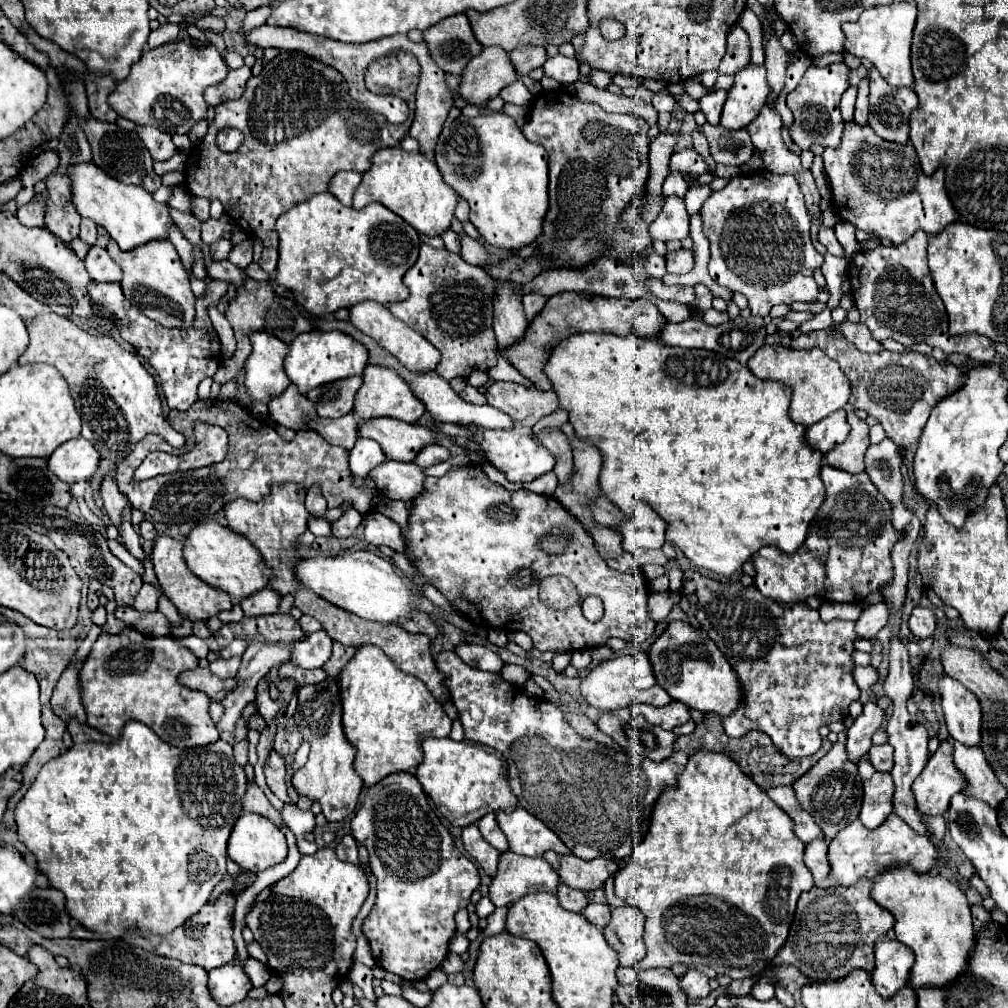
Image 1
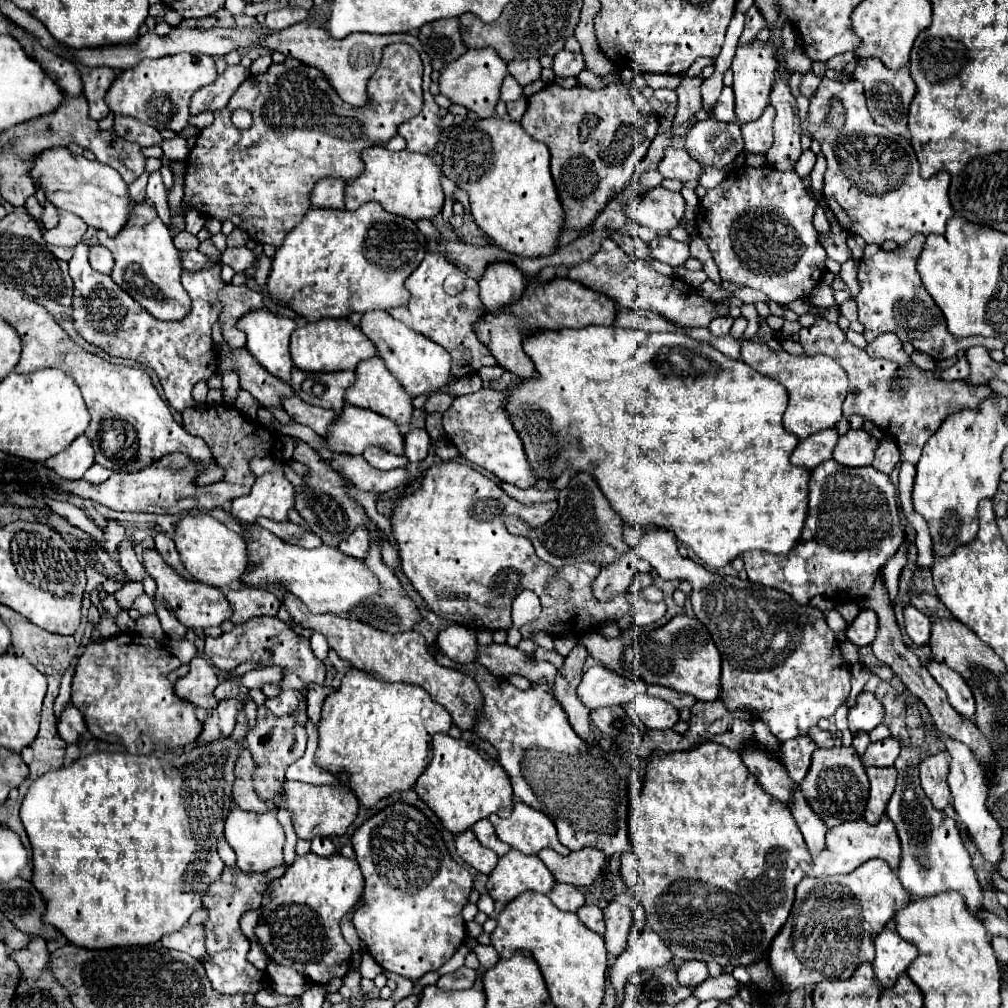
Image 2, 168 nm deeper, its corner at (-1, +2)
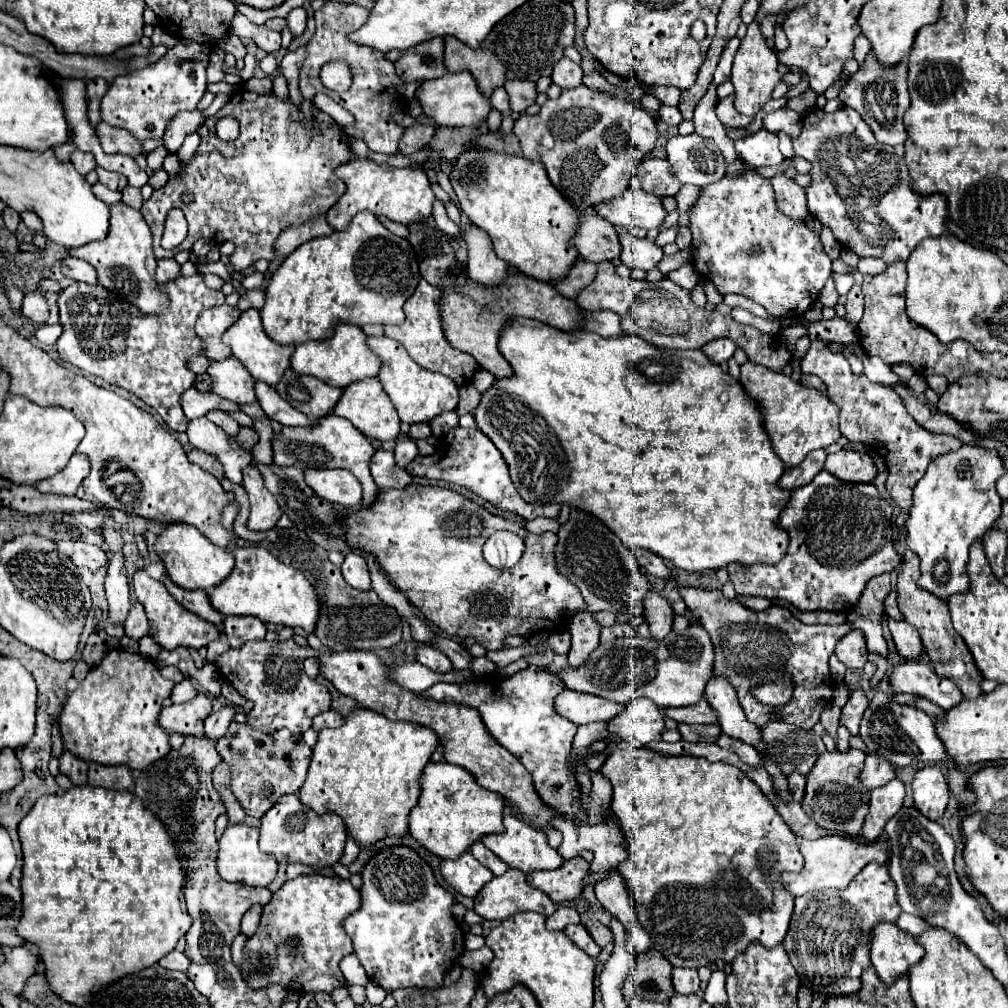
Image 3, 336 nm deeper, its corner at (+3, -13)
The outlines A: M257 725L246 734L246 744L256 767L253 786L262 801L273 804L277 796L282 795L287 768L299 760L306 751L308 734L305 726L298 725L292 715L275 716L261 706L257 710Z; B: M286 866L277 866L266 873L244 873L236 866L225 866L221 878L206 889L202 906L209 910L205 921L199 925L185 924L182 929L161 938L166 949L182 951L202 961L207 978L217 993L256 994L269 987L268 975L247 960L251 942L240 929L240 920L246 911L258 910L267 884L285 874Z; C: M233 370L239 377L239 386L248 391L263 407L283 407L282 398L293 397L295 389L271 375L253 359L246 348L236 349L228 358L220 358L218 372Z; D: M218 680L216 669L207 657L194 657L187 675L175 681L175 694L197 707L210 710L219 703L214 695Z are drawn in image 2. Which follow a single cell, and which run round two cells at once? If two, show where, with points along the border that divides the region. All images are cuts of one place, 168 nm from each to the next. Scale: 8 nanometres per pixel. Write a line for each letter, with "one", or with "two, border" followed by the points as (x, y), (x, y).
A: one
B: two, border (204, 923), (205, 956), (202, 962)
C: one
D: one

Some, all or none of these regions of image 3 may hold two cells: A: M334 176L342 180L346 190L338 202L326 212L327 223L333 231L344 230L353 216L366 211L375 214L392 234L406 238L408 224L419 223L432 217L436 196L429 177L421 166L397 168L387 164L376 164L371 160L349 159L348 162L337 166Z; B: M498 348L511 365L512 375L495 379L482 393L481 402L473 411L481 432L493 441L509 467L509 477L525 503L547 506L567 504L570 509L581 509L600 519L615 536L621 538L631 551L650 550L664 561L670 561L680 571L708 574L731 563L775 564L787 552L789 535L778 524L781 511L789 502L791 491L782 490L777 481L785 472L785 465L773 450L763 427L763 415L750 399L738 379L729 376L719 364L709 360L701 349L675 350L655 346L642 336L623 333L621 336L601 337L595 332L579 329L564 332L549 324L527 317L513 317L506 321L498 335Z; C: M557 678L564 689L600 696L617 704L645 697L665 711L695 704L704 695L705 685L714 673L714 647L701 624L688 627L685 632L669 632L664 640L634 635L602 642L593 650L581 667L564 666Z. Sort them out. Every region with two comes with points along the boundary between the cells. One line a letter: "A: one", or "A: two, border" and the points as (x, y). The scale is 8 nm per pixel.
A: two, border (378, 217), (384, 215), (406, 225)
B: one
C: one

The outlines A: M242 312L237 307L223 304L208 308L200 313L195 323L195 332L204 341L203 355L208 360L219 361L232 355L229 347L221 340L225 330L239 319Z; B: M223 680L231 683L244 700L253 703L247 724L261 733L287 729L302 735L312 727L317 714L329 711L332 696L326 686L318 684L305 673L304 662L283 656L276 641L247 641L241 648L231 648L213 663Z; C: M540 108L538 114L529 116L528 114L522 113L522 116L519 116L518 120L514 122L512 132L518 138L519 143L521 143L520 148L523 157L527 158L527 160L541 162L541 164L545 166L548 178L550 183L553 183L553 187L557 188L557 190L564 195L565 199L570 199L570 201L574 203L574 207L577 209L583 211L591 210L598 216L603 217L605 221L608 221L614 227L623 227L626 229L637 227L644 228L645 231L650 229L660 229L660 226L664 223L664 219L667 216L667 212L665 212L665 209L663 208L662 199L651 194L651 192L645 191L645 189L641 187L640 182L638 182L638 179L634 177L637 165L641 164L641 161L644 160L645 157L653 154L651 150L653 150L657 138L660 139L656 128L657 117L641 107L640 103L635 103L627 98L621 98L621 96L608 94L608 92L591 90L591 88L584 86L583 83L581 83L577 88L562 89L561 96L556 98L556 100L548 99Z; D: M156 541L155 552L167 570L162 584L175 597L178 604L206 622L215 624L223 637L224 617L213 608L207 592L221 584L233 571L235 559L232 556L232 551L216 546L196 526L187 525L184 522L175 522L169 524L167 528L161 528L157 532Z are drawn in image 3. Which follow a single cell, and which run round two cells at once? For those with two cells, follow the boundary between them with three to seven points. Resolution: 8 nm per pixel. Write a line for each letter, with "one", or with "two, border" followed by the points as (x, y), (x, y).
A: one
B: one
C: two, border (634, 177), (621, 193), (598, 203), (591, 210)
D: two, border (166, 575), (180, 587), (185, 589), (203, 589), (206, 592)

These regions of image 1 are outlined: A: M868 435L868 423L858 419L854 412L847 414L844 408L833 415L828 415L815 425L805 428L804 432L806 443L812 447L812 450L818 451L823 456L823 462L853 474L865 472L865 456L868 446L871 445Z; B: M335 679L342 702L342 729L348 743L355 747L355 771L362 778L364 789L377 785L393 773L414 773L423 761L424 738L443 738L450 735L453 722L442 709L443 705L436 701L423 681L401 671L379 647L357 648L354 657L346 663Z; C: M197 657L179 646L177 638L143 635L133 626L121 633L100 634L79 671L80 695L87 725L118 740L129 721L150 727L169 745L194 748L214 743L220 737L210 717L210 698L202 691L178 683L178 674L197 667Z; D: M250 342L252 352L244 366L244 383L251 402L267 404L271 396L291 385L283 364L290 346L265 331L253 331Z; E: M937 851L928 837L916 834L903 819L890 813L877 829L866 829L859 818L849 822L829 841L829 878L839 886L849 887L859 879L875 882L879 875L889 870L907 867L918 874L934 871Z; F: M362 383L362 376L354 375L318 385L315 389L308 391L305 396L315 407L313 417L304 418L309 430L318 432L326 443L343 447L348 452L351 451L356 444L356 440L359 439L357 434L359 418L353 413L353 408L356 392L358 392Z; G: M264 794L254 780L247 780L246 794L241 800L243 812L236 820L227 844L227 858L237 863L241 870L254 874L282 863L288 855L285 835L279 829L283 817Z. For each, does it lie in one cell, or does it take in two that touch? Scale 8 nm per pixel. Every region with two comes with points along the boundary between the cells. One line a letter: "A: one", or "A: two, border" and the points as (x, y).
A: two, border (847, 414), (846, 419), (850, 428), (847, 435), (842, 442), (836, 444), (823, 456)
B: one
C: one
D: one
E: one
F: two, border (352, 412), (336, 418), (314, 415)
G: two, border (243, 812), (256, 812), (278, 826)

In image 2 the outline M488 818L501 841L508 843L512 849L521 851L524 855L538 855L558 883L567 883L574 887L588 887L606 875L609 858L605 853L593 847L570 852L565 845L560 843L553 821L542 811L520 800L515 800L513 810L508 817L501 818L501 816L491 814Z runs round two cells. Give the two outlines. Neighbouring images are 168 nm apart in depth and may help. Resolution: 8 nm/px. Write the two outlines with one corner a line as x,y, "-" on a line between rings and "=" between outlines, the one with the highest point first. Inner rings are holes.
515,800
508,817
501,818
491,814
488,818
497,837
524,855
538,855
539,851
545,848
553,849
564,856
570,853
570,850
560,843
553,821
542,811
520,800
=
593,847
572,851
567,856
545,848
538,853
558,883
567,883
574,887
588,887
597,879
605,877
609,858
605,853

